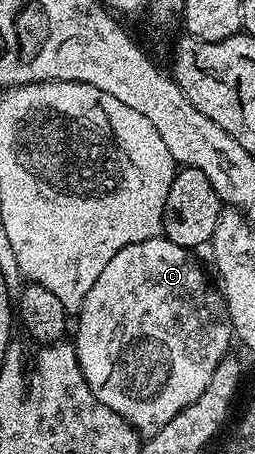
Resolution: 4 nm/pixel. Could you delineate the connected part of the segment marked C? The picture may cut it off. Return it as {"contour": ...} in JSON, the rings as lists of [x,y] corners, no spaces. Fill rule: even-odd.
{"contour":[[[165,237],[124,245],[104,265],[100,277],[96,277],[96,285],[88,289],[76,312],[78,328],[72,342],[88,389],[92,389],[100,405],[108,405],[112,413],[124,417],[142,437],[164,429],[176,413],[204,393],[208,381],[212,381],[212,373],[216,373],[216,365],[227,358],[230,339],[232,343],[226,300],[212,279],[210,284],[205,269],[194,255],[197,254],[191,248],[176,245]]]}

